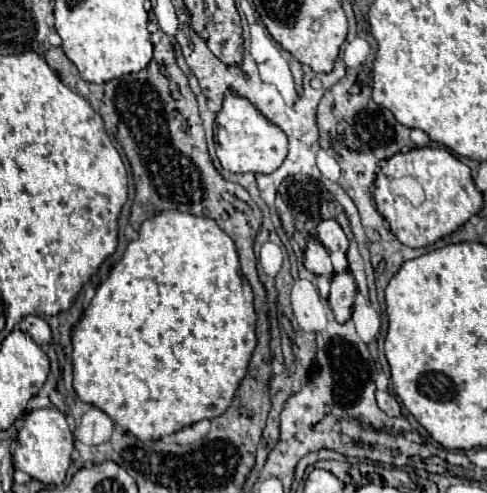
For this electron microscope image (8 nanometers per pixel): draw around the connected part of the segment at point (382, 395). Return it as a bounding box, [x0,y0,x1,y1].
[377,391,401,417]

